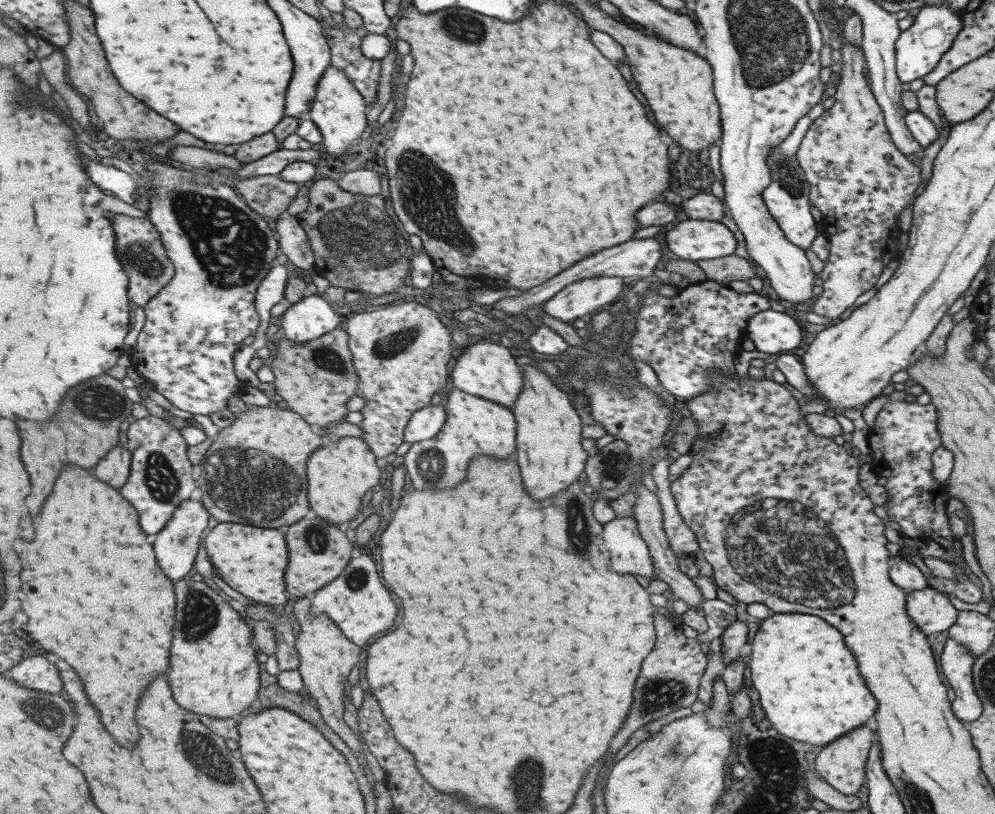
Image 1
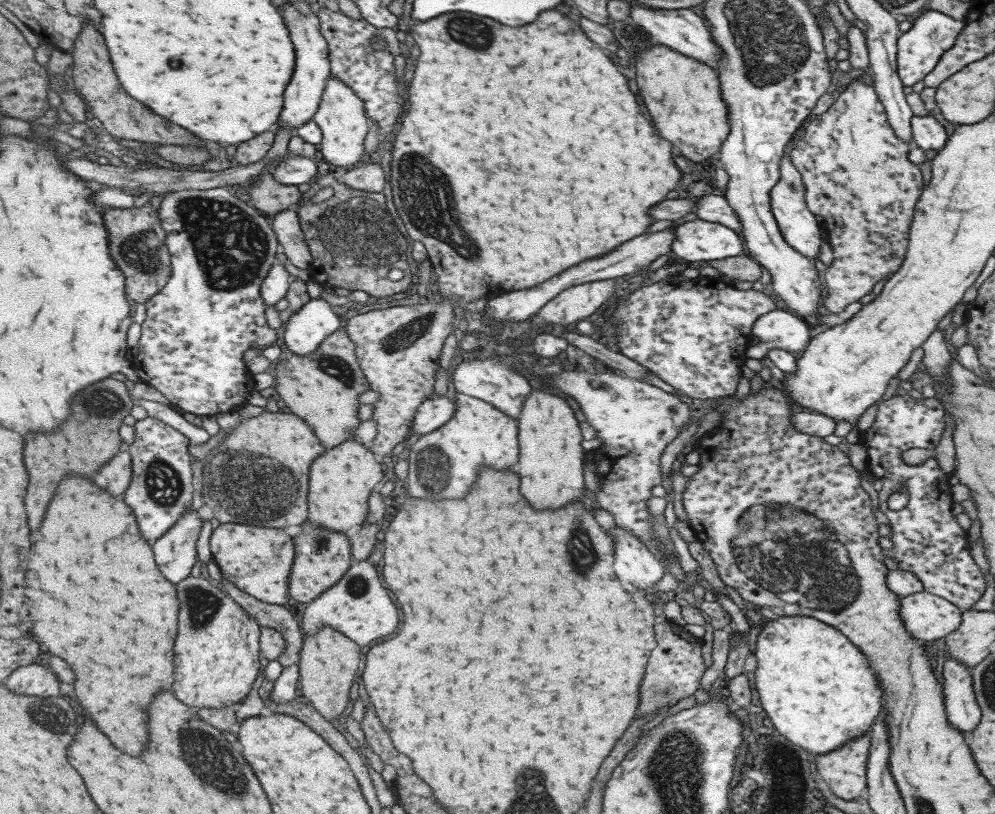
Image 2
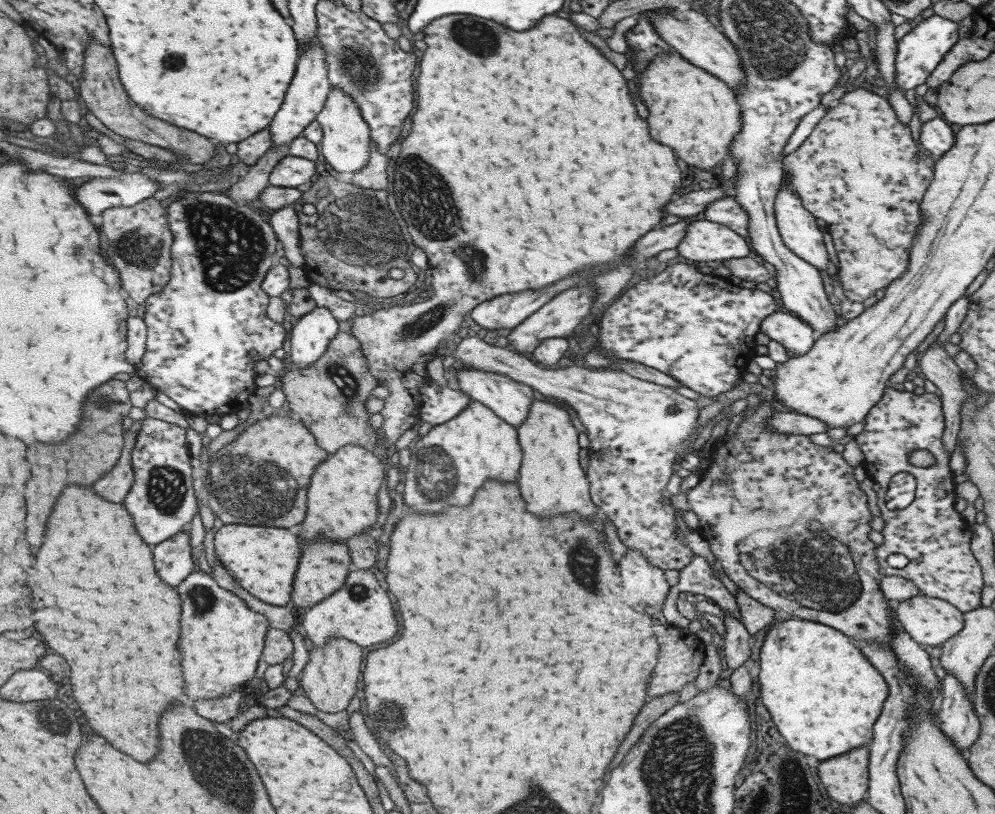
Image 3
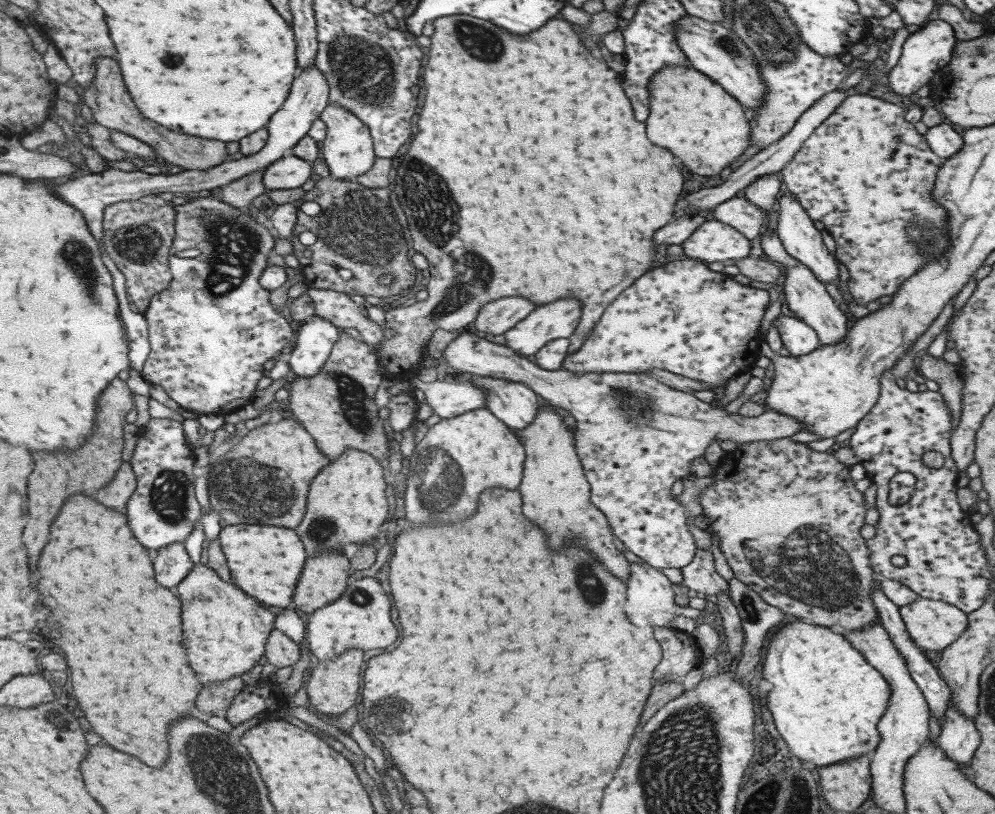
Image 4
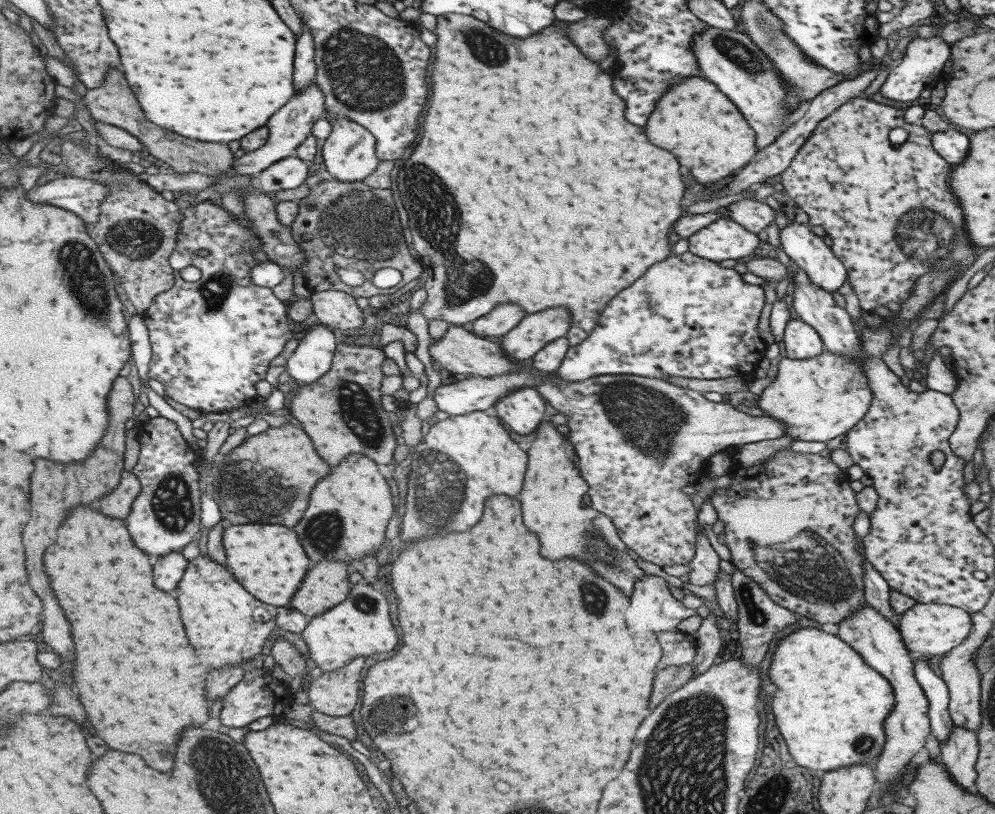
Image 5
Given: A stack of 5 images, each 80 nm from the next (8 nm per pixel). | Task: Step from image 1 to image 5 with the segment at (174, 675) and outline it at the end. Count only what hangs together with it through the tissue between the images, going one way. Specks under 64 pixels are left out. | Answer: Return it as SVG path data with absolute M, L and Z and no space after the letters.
M208 553L190 561L186 574L179 583L179 604L183 608L183 622L187 624L187 636L191 640L191 646L195 648L201 664L205 664L207 668L228 668L230 664L255 658L261 654L265 642L278 628L279 607L261 602L253 594L249 594L235 580L235 576L227 568L219 566Z

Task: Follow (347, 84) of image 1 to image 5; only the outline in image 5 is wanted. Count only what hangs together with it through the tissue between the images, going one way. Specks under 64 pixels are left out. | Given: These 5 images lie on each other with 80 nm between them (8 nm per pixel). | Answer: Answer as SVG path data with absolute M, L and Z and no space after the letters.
M331 115L326 118L332 124L332 133L322 145L323 165L337 181L357 182L371 176L381 160L376 154L376 136L362 124L347 117Z

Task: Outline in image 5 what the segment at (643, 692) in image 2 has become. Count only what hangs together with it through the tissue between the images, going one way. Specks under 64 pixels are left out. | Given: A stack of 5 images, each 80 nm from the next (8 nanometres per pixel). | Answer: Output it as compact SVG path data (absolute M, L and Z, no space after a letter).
M675 630L659 632L655 635L662 650L656 671L666 666L681 666L692 662L696 653L696 643L691 633L682 633Z

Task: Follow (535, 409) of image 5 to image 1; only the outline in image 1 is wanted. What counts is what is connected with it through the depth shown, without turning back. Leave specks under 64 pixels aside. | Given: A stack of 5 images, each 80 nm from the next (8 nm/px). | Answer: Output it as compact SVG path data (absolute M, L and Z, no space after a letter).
M487 336L479 337L478 341L462 348L451 371L453 388L467 394L483 397L507 407L514 405L517 395L523 390L523 375L516 366L514 359L505 346L495 342L487 342Z

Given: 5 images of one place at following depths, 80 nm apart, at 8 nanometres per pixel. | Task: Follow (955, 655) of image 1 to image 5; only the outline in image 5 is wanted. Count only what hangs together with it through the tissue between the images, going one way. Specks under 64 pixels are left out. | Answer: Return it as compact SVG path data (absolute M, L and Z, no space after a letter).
M952 724L951 732L939 745L939 762L946 768L951 780L975 792L975 758L977 758L977 738L975 732Z

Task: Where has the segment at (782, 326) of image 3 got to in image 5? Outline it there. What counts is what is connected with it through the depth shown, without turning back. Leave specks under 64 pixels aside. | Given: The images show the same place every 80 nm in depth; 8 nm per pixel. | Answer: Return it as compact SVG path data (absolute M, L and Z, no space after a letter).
M789 319L782 334L781 350L791 360L805 360L819 356L823 346L811 326L799 319Z

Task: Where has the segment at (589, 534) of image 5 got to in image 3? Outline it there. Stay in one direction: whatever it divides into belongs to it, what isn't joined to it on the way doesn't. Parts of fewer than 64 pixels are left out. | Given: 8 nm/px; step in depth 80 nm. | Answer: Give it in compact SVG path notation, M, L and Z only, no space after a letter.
M534 398L529 405L527 418L516 428L516 436L522 452L521 468L517 472L517 486L521 498L525 500L527 512L549 518L561 512L577 513L591 524L601 522L597 506L589 495L586 474L579 466L579 445L577 430L573 428L565 409L558 407L551 399Z

